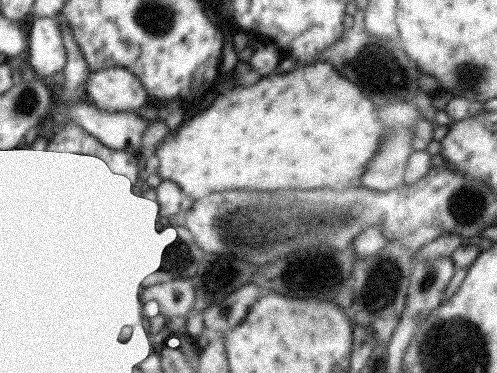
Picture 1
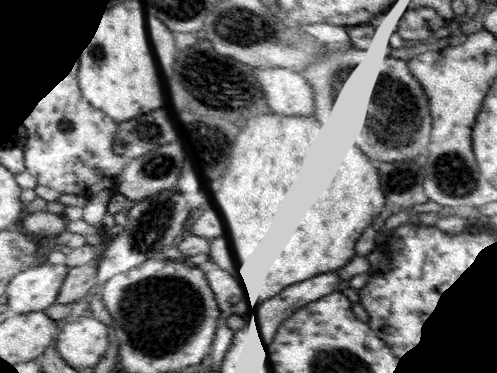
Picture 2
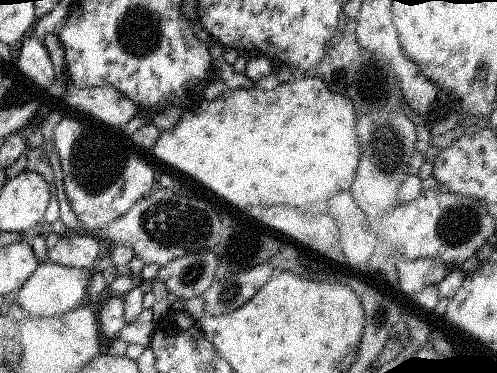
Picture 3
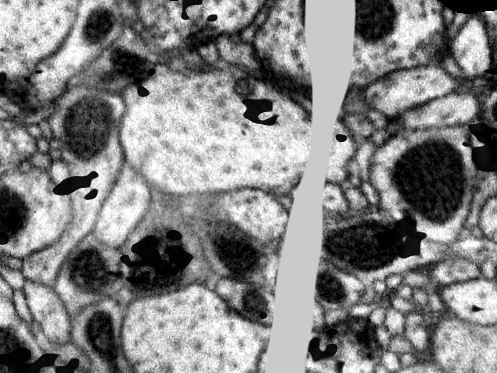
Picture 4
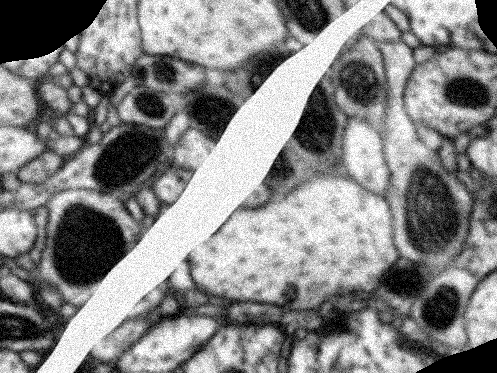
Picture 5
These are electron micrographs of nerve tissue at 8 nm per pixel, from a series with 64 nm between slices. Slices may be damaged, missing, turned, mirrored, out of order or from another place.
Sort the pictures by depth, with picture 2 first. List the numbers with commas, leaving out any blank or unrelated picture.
2, 5, 4, 3, 1

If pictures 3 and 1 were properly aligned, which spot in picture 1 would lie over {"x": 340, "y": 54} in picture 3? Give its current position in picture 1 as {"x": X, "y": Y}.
{"x": 346, "y": 43}

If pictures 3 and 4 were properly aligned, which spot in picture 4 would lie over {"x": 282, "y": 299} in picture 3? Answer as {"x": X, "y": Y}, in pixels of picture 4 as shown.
{"x": 198, "y": 311}

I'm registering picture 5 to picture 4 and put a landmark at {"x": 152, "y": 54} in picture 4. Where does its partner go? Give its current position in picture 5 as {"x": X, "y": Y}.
{"x": 381, "y": 296}

